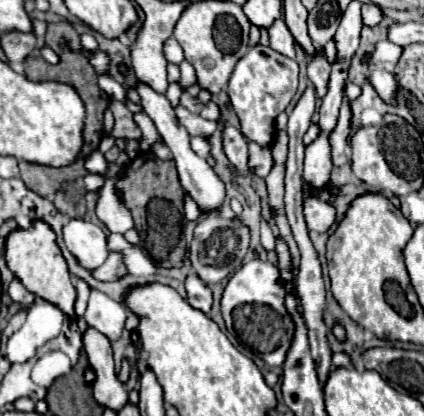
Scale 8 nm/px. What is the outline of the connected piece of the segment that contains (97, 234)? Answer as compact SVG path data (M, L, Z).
M72 218L64 224L62 234L66 248L78 258L84 268L96 270L108 258L106 234L98 224L84 218Z

